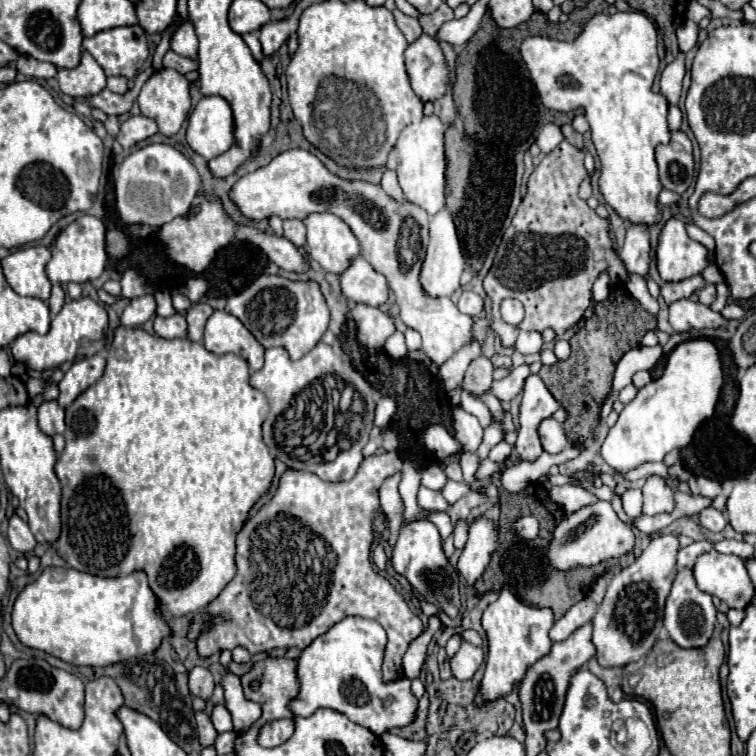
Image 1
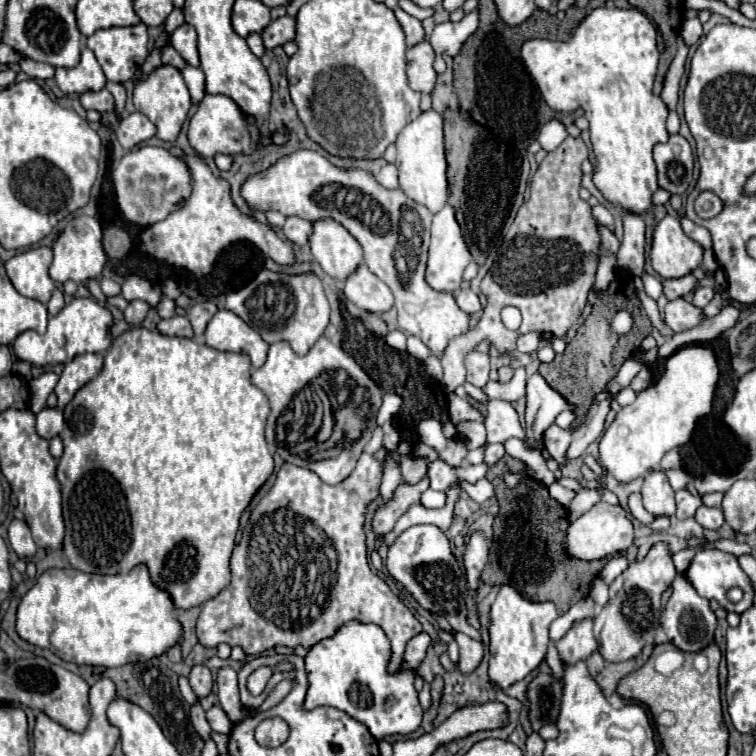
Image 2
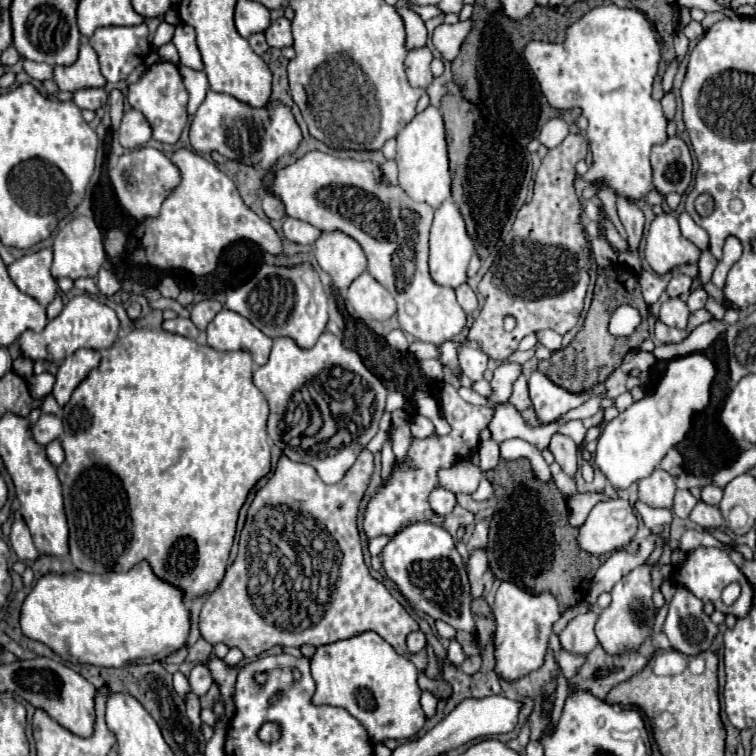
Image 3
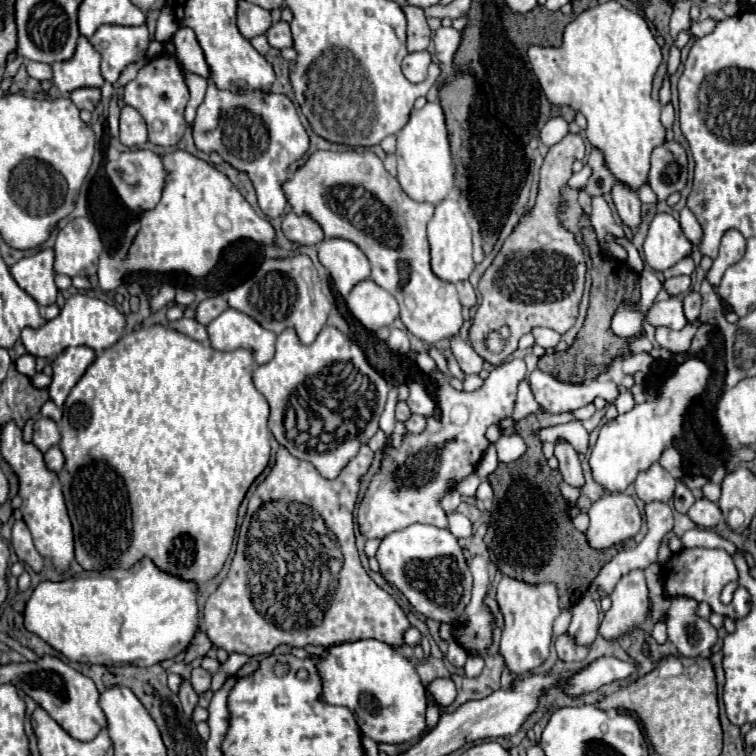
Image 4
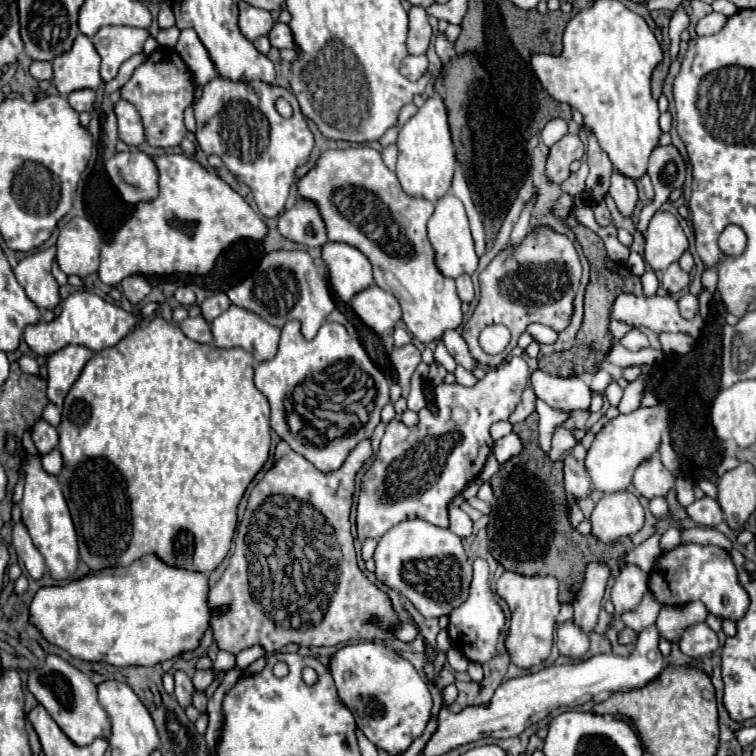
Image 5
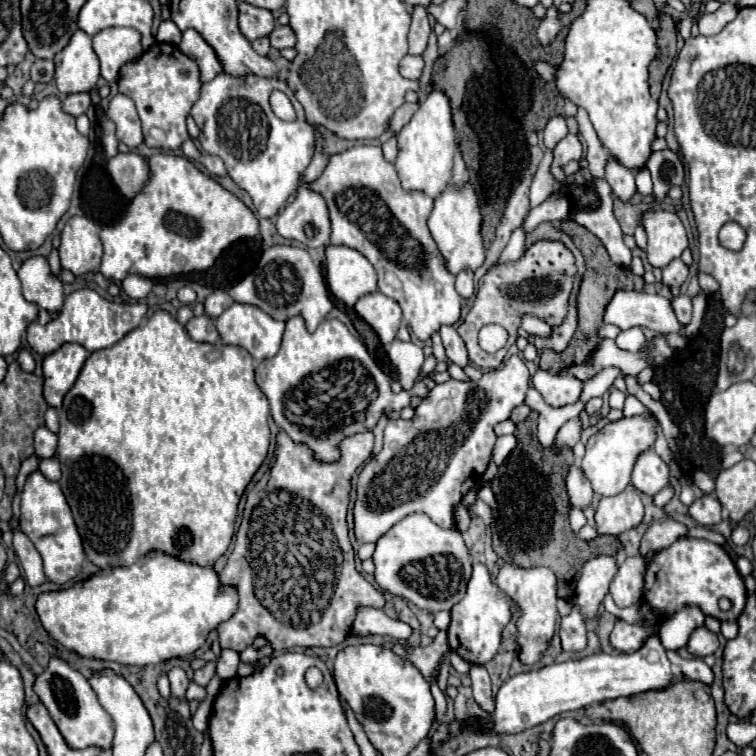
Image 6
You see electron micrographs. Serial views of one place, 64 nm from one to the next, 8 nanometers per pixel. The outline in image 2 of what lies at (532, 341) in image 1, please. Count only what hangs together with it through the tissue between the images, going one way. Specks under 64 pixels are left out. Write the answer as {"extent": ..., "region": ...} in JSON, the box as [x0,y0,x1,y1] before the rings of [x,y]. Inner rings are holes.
{"extent":[518,332,542,352],"region":[[[530,332],[530,334],[524,334],[524,336],[520,336],[520,340],[518,340],[518,350],[520,352],[536,352],[538,350],[538,346],[540,346],[540,342],[542,342],[542,336],[538,334],[538,332]]]}

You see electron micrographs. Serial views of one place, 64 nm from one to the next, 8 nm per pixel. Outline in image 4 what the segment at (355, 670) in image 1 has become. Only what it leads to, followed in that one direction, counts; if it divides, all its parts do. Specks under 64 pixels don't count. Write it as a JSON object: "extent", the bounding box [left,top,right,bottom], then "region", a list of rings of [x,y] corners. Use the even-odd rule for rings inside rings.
{"extent":[320,640,426,744],"region":[[[356,640],[328,648],[320,662],[324,680],[322,700],[352,710],[364,736],[384,744],[404,744],[418,738],[426,728],[426,688],[408,658],[378,640]]]}

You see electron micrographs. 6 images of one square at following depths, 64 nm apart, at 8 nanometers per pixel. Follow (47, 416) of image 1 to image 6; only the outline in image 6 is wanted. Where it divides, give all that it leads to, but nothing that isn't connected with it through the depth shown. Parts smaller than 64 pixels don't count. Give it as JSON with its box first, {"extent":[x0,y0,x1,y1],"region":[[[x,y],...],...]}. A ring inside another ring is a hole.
{"extent":[34,426,58,458],"region":[[[46,426],[38,428],[34,434],[34,452],[38,458],[52,458],[56,454],[56,440],[58,436],[52,434]]]}

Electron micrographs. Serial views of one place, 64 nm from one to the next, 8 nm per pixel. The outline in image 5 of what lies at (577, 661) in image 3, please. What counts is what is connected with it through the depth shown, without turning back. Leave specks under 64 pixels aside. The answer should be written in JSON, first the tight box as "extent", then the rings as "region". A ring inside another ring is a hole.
{"extent":[558,618,588,658],"region":[[[572,618],[558,626],[558,650],[570,658],[580,658],[588,650],[588,634]]]}

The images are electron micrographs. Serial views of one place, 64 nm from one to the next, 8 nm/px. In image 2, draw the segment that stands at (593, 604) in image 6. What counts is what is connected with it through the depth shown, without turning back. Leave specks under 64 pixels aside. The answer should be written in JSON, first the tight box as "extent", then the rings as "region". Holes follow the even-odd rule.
{"extent":[558,618,598,664],"region":[[[584,618],[580,622],[576,622],[558,642],[558,652],[562,662],[570,662],[574,664],[576,660],[586,660],[596,648],[598,642],[592,634],[592,618]]]}

